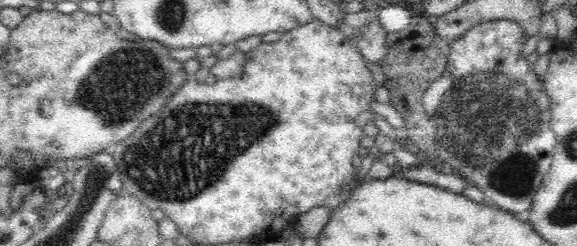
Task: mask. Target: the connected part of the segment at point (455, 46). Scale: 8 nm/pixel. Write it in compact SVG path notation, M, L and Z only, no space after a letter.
M494 20L475 25L466 31L461 38L449 42L449 52L448 56L446 56L444 70L438 74L438 78L426 89L421 100L427 114L437 124L435 151L437 156L446 164L446 168L462 176L467 186L478 187L485 194L487 202L491 205L514 213L521 221L526 221L526 218L528 218L528 210L530 210L530 204L532 204L535 191L540 188L542 178L544 178L544 175L551 168L552 156L557 141L554 131L549 126L549 120L551 119L551 100L544 88L543 76L538 76L534 71L535 62L530 64L527 57L522 55L524 53L522 51L522 45L528 38L530 36L524 34L520 24L514 20Z

